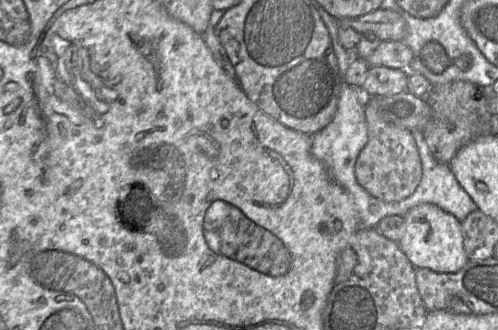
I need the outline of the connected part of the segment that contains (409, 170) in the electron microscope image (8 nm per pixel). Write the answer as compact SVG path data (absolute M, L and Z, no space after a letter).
M376 97L365 98L368 142L360 151L355 164L356 180L372 196L397 202L410 196L422 177L422 164L416 141L410 130L384 121L377 108Z

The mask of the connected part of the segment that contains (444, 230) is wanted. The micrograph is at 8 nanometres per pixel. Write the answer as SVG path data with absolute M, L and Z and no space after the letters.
M425 203L413 207L403 217L405 232L398 244L415 269L454 273L467 263L461 222L455 216L434 204Z

